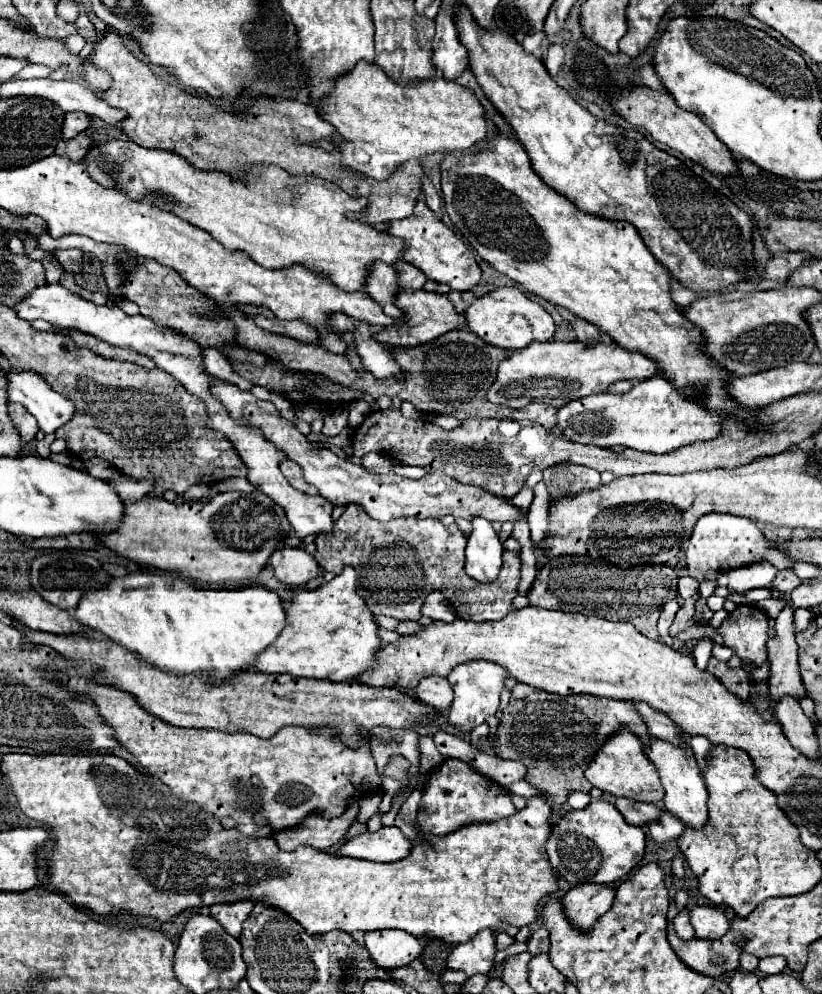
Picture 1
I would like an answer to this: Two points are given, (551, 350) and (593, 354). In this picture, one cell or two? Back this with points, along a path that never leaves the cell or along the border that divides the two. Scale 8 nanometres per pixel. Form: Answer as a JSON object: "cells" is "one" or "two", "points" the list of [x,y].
{"cells":"one","points":[[572,352]]}

